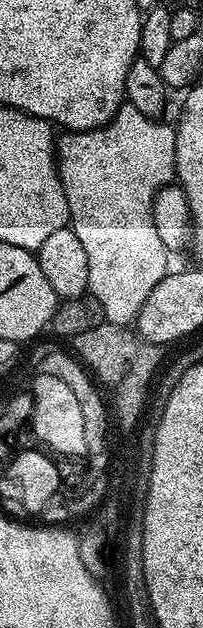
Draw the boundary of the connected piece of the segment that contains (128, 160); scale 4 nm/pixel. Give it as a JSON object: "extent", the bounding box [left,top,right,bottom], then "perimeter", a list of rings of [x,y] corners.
{"extent":[57,103,176,326],"perimeter":[[[124,103],[103,127],[92,132],[64,131],[57,140],[59,177],[71,215],[69,227],[77,234],[89,262],[87,291],[101,302],[103,319],[108,324],[127,326],[135,322],[146,298],[169,272],[169,253],[161,238],[157,238],[157,226],[153,223],[153,198],[176,179],[175,129],[170,123],[159,123],[163,122]]]}

